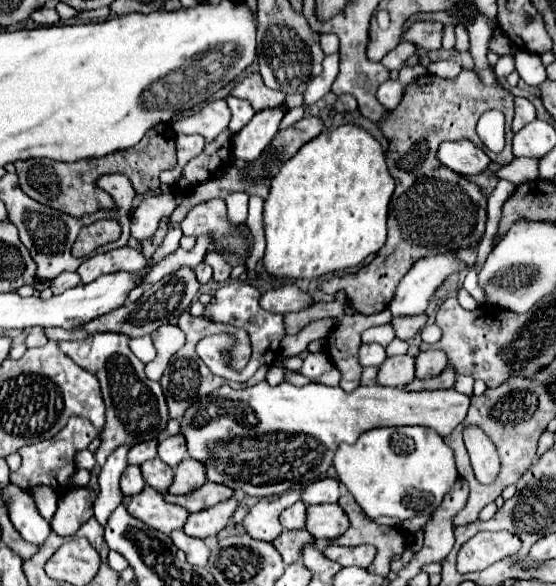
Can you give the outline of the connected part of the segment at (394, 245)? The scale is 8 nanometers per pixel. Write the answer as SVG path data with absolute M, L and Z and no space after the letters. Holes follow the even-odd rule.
M463 70L453 80L423 74L405 88L399 106L389 110L385 120L379 122L383 136L389 140L389 148L385 152L387 168L395 178L395 192L389 202L387 244L381 248L381 252L377 252L373 262L363 266L357 274L343 274L325 280L321 284L323 292L335 296L339 290L343 290L355 312L377 314L387 308L385 300L391 300L399 280L419 258L427 256L431 250L457 250L481 242L487 222L487 196L475 182L439 164L435 154L443 140L461 138L469 138L479 148L487 150L487 146L477 138L475 126L479 116L493 108L501 108L505 114L505 148L497 154L491 152L489 156L497 164L509 164L513 160L513 94L501 84L495 84L493 88L485 86L477 72ZM439 236L453 236L453 240L447 246L437 246L435 240Z

